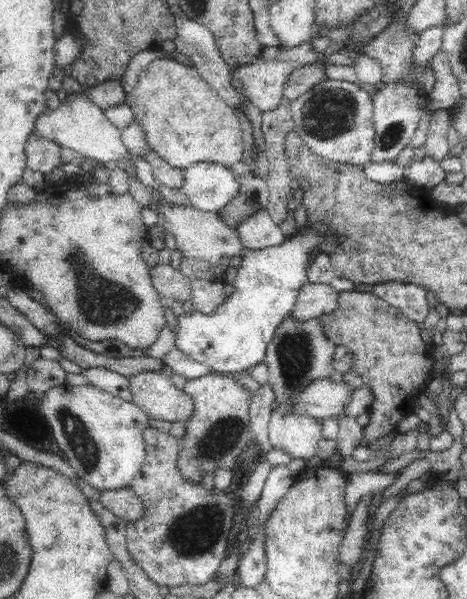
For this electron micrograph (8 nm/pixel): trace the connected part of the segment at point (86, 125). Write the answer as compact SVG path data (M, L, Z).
M85 92L67 95L66 102L51 110L41 112L34 123L34 130L42 137L50 139L61 147L68 147L75 151L78 158L86 158L102 163L107 166L113 164L132 164L135 167L136 177L140 183L153 189L160 189L159 183L154 180L151 166L141 157L133 155L124 144L122 144L121 131L106 118L104 110L86 97Z

